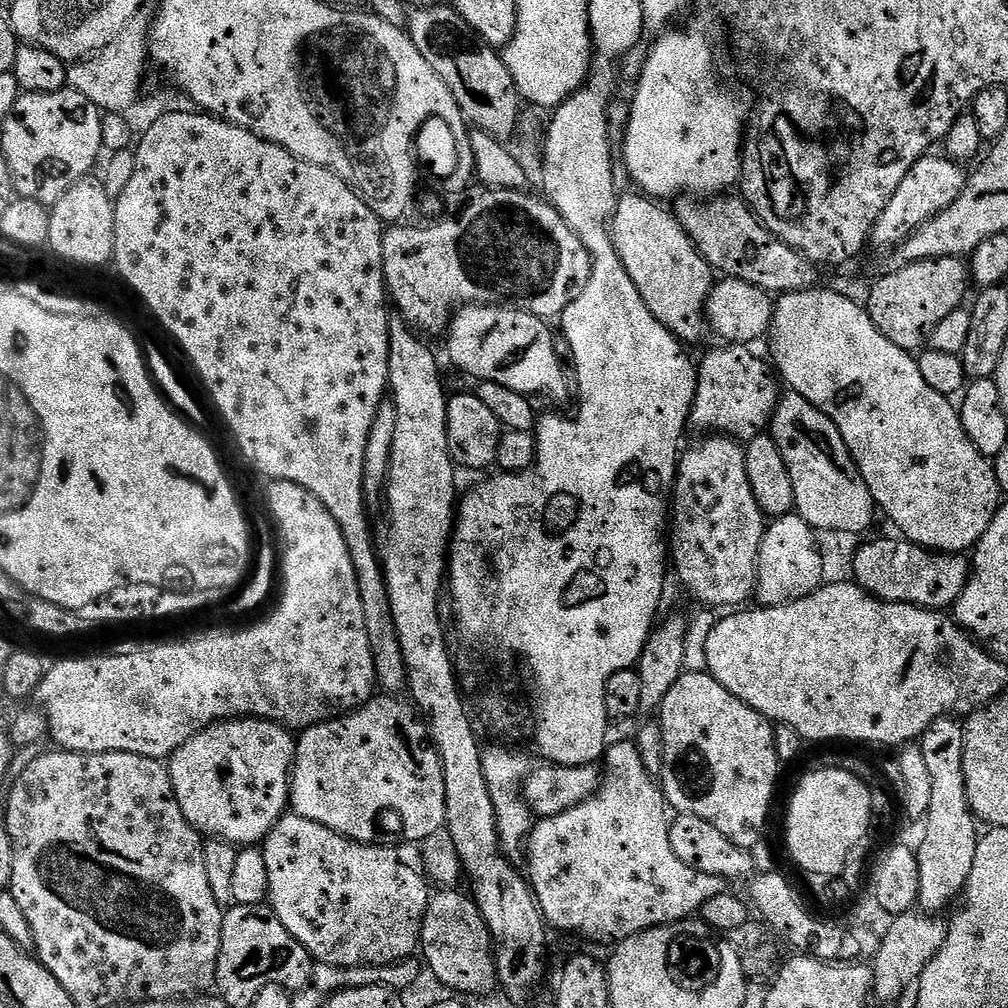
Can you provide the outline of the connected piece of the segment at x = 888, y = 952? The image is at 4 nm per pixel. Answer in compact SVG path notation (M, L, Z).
M916 910L891 917L890 923L883 929L880 947L870 964L875 999L877 996L880 1000L896 1000L919 981L944 941L946 924L940 919L939 915L921 914Z

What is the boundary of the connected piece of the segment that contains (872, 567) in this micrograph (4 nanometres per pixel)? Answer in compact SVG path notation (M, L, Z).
M903 538L872 540L856 552L852 560L855 583L865 592L892 604L916 604L920 608L948 610L968 585L970 564L963 555L933 552Z

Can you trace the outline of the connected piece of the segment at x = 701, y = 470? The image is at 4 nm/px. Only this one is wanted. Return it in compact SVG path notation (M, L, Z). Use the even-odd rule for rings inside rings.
M724 434L703 440L706 441L689 452L687 449L678 460L676 483L670 493L670 564L676 567L676 576L684 583L685 590L694 599L701 600L704 603L701 605L736 610L747 605L744 603L753 599L756 590L756 559L766 517L754 498L754 490L750 490L743 445Z

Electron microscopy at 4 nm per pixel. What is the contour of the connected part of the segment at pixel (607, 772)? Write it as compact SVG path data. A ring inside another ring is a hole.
M631 739L620 740L609 743L602 757L602 779L598 789L598 794L586 798L582 803L566 810L562 814L554 814L537 819L532 825L531 832L528 833L526 841L526 852L528 848L528 872L526 879L532 889L533 896L536 897L536 903L540 909L540 915L543 916L545 925L557 928L560 932L573 932L576 936L581 936L584 940L593 940L596 944L609 944L615 946L622 940L628 940L631 936L639 936L641 932L648 931L649 928L663 928L673 924L679 924L695 917L699 913L700 907L707 899L712 899L716 895L723 893L726 888L726 882L721 876L711 876L702 874L686 862L682 862L670 850L670 838L668 837L669 817L664 817L664 808L666 801L661 785L642 766L642 758L638 754L635 743Z

